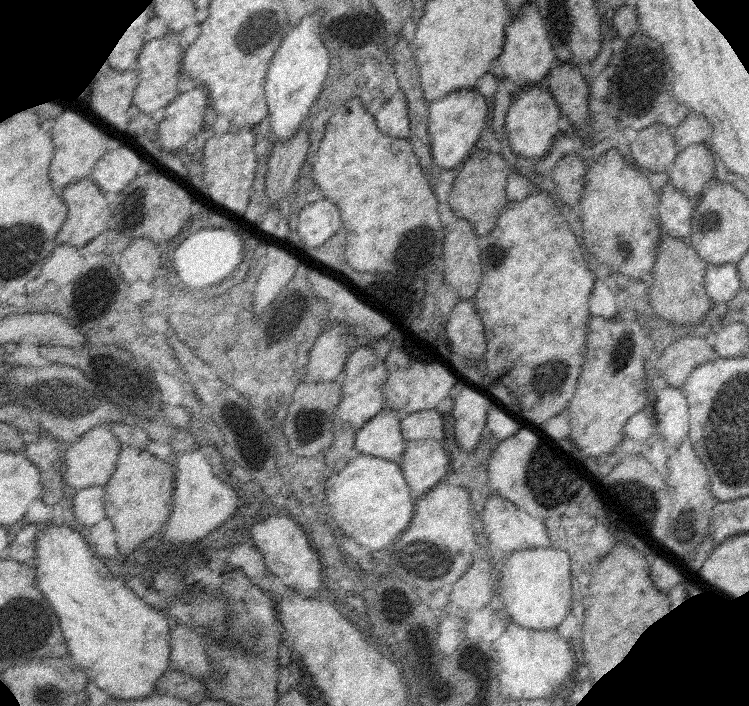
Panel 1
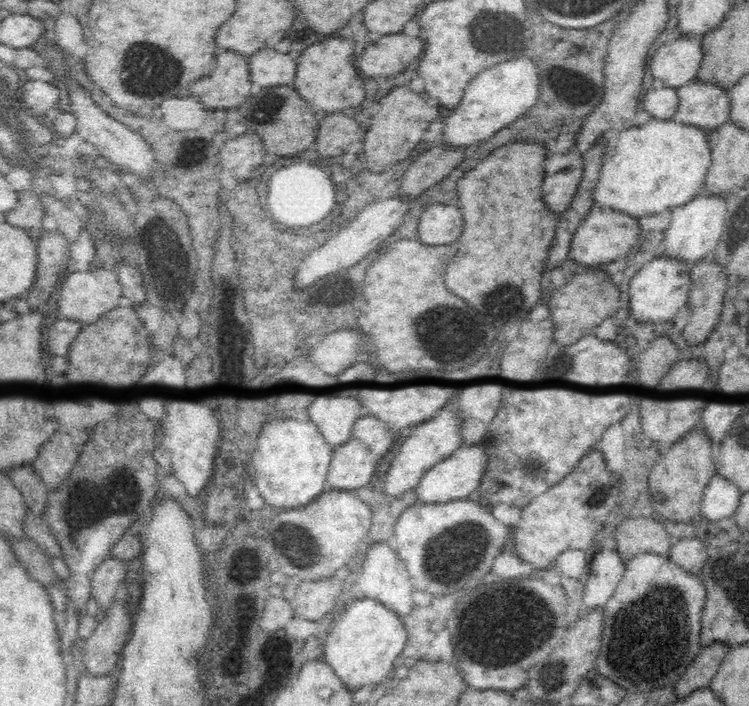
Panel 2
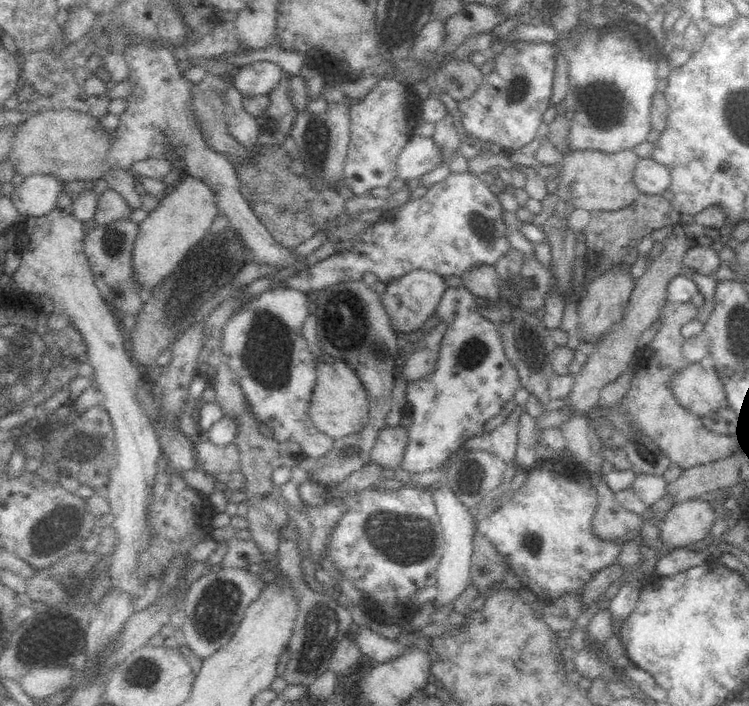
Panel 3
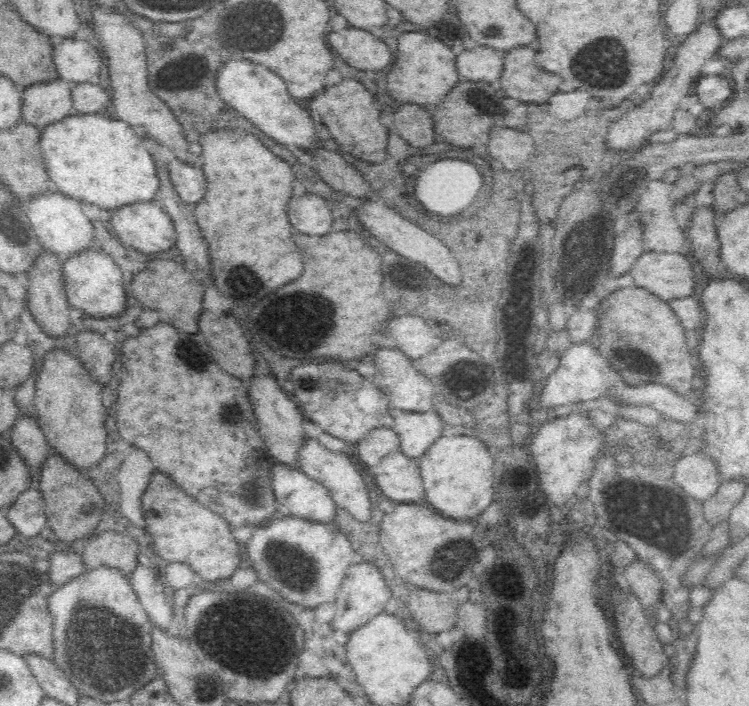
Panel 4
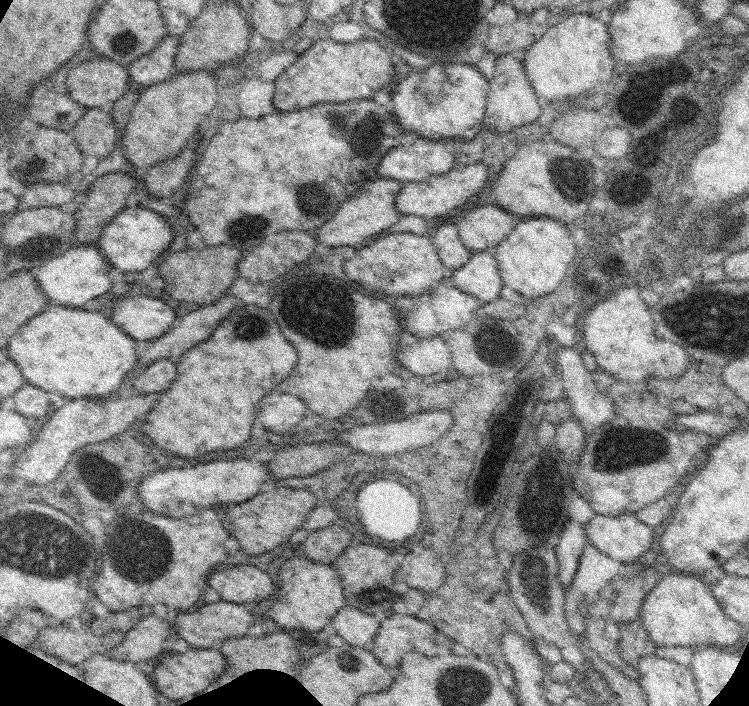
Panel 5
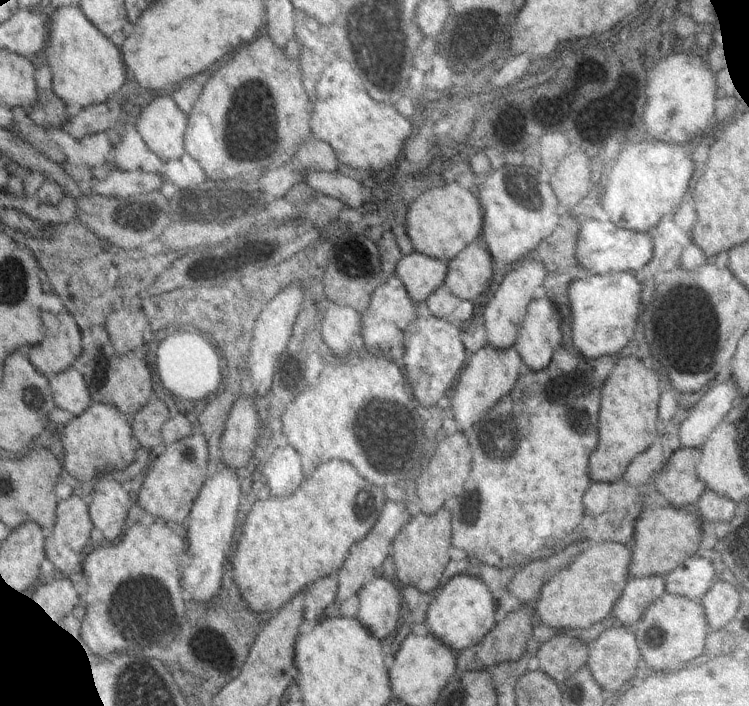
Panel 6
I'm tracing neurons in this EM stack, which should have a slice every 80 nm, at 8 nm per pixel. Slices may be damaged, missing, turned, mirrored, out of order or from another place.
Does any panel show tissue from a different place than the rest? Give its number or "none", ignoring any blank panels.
3

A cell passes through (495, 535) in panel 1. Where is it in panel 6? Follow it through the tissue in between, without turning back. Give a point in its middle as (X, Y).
(601, 247)

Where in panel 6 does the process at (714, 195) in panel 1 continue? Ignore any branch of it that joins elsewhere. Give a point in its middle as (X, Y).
(672, 630)

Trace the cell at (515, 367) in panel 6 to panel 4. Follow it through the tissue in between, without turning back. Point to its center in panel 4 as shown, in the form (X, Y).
(278, 420)

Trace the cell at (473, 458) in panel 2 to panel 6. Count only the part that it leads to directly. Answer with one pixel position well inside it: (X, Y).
(539, 334)

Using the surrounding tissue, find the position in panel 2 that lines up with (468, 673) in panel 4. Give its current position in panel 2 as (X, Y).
(280, 663)

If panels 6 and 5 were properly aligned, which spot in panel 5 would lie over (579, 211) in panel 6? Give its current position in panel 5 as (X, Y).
(547, 121)

